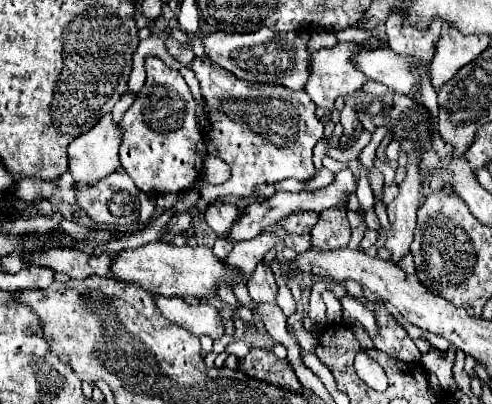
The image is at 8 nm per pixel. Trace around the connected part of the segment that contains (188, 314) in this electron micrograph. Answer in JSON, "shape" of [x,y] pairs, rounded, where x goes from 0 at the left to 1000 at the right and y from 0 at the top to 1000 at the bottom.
{"shape":[[[317,730],[317,755],[329,770],[337,790],[350,800],[374,809],[398,834],[423,829],[435,844],[455,834],[459,819],[459,795],[447,785],[443,765],[423,755],[423,750],[402,750],[402,755],[382,755],[366,735],[329,735]]]}

